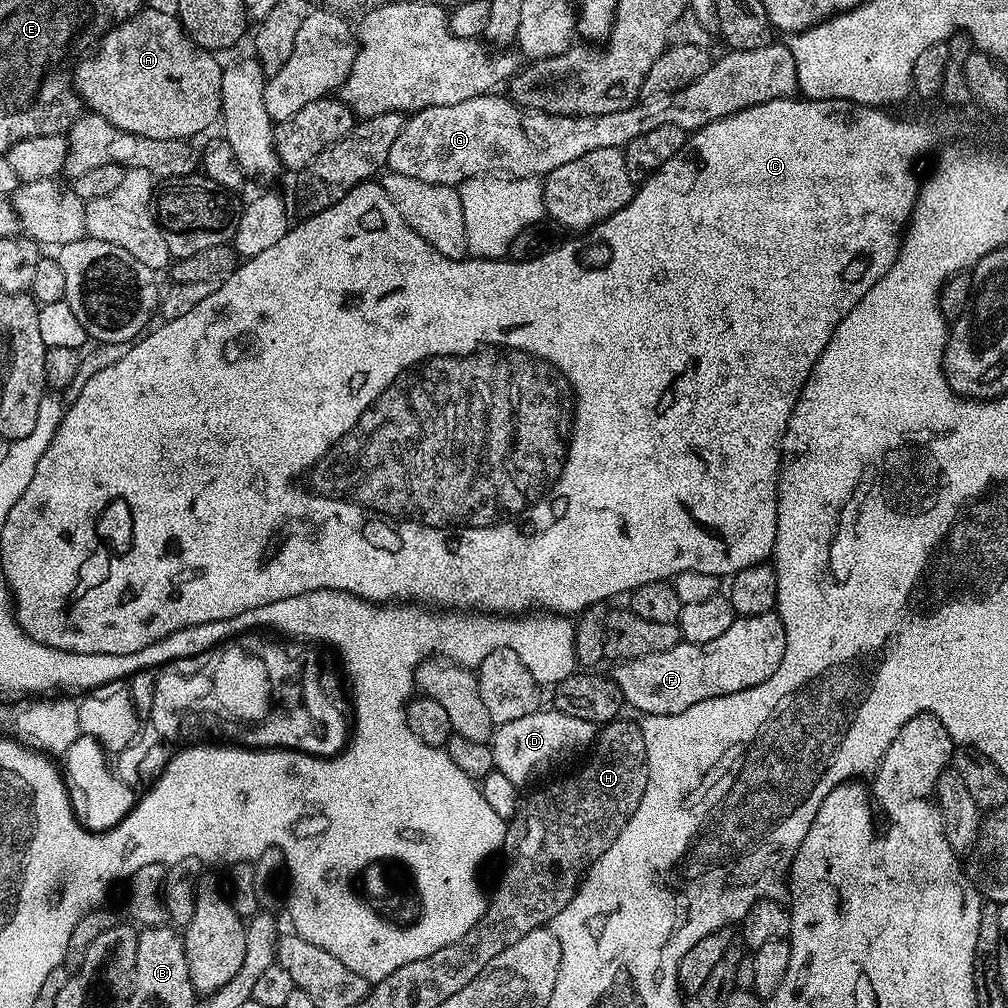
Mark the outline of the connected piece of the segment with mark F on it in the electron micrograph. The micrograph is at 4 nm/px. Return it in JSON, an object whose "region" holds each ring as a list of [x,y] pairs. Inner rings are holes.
{"region":[[[775,611],[757,616],[739,616],[714,642],[705,644],[675,644],[670,650],[662,650],[662,654],[646,654],[642,658],[622,660],[610,672],[618,690],[622,690],[625,705],[629,709],[637,708],[644,716],[665,716],[666,714],[682,714],[682,710],[690,710],[698,702],[706,702],[706,698],[718,698],[726,694],[734,694],[738,690],[746,690],[750,686],[758,686],[758,682],[766,682],[774,670],[782,662],[782,654],[786,654],[786,630],[782,626]]]}

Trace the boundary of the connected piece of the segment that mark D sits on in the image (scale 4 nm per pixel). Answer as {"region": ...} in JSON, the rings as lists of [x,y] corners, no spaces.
{"region":[[[555,710],[526,714],[526,718],[506,722],[493,731],[490,743],[496,763],[495,771],[506,774],[510,782],[524,786],[527,780],[542,775],[551,764],[558,763],[563,756],[568,756],[579,748],[587,749],[597,735],[597,725],[586,722],[582,718],[570,718],[570,714],[562,714]]]}

